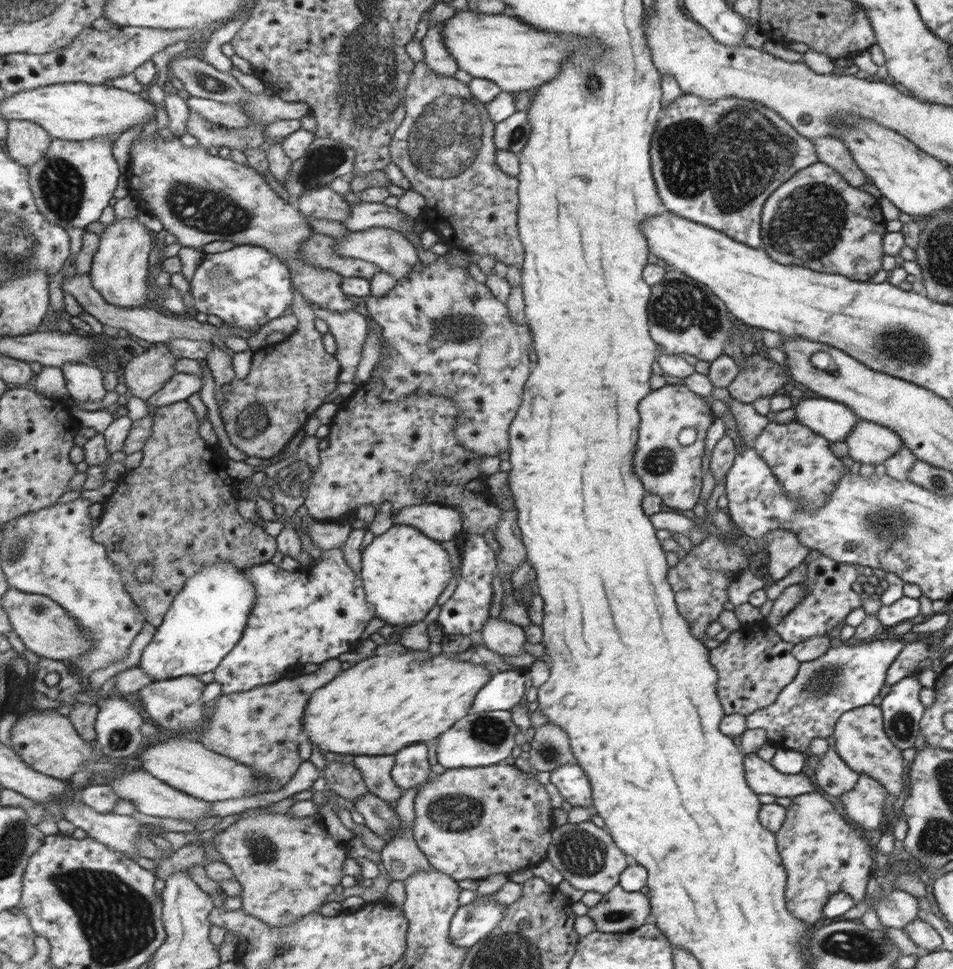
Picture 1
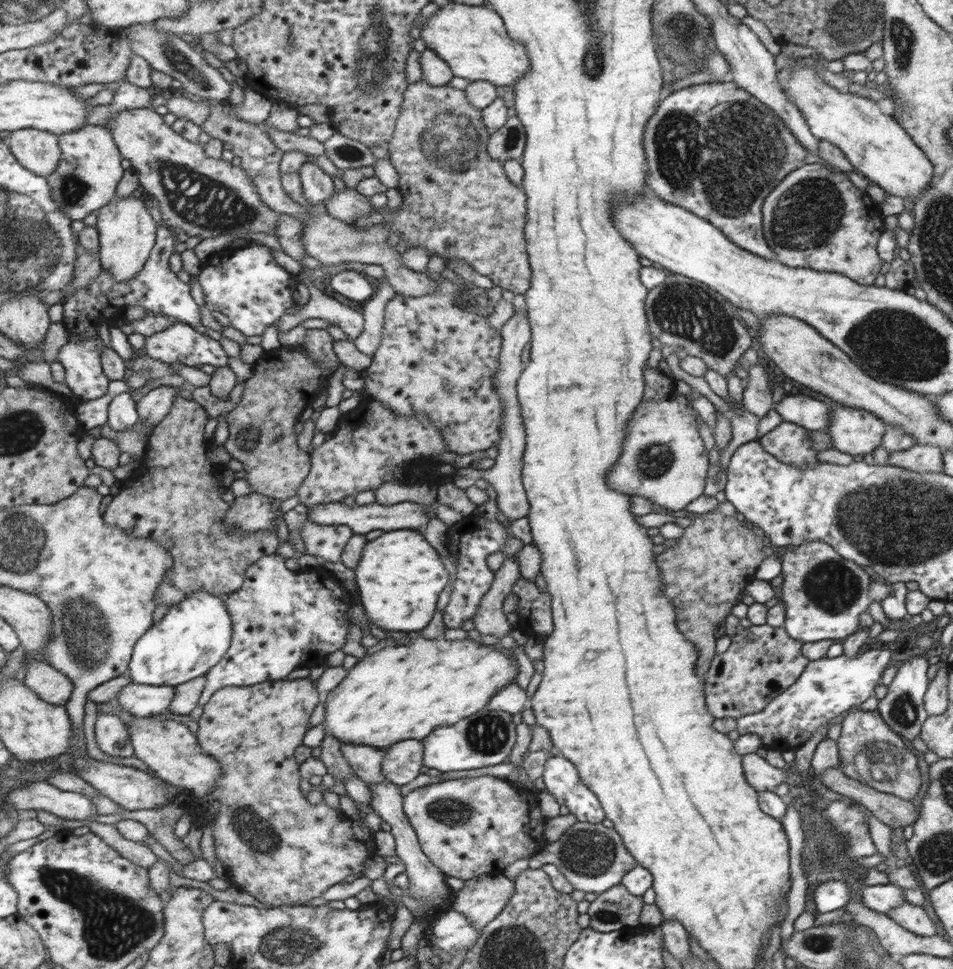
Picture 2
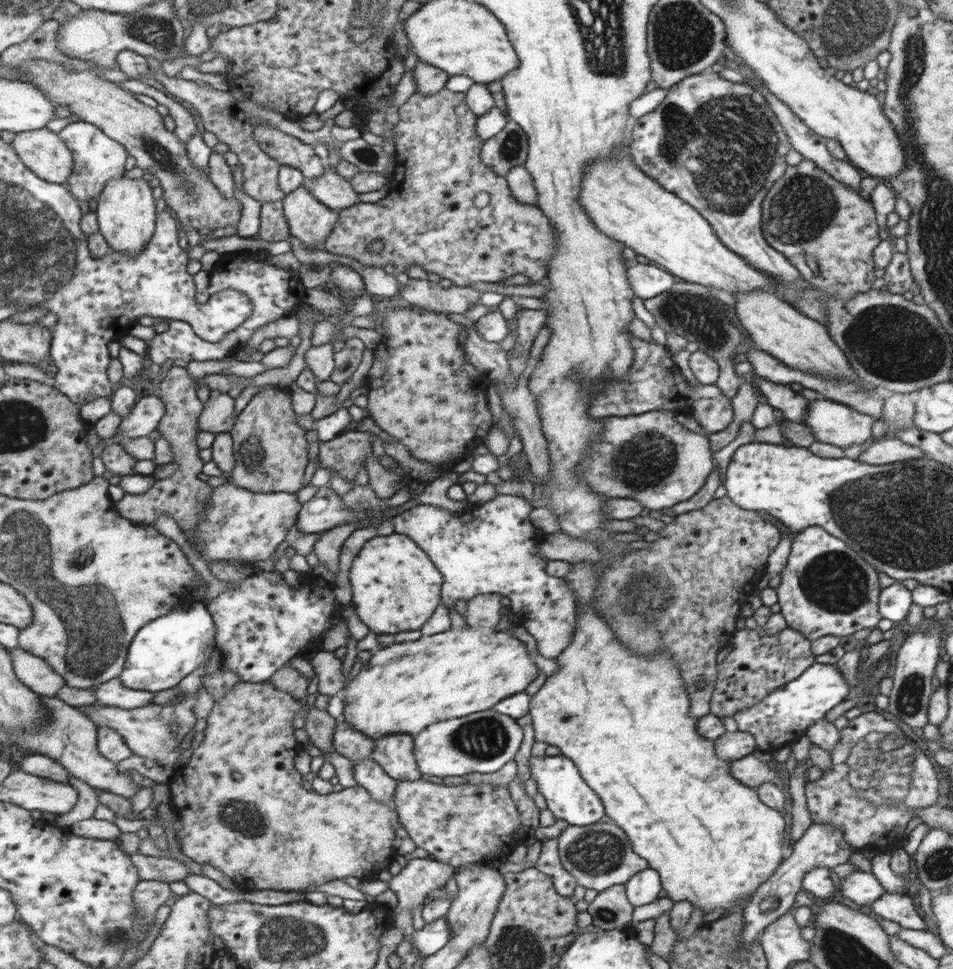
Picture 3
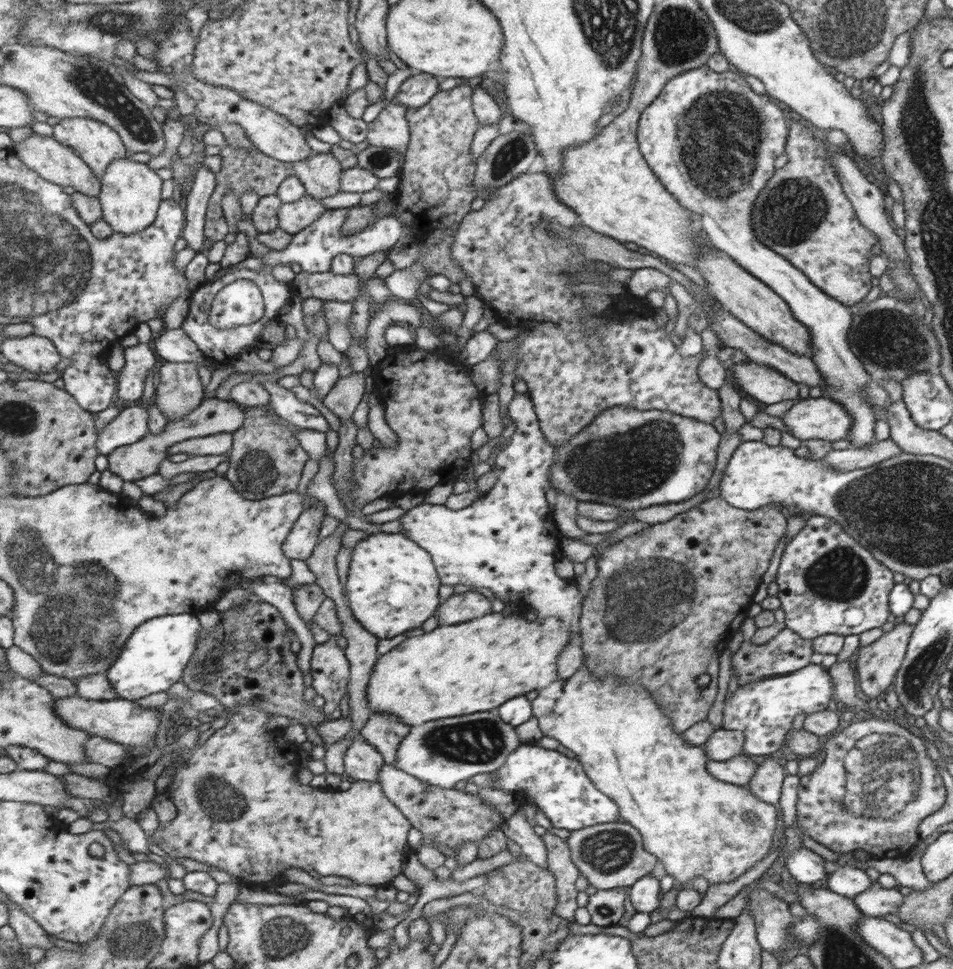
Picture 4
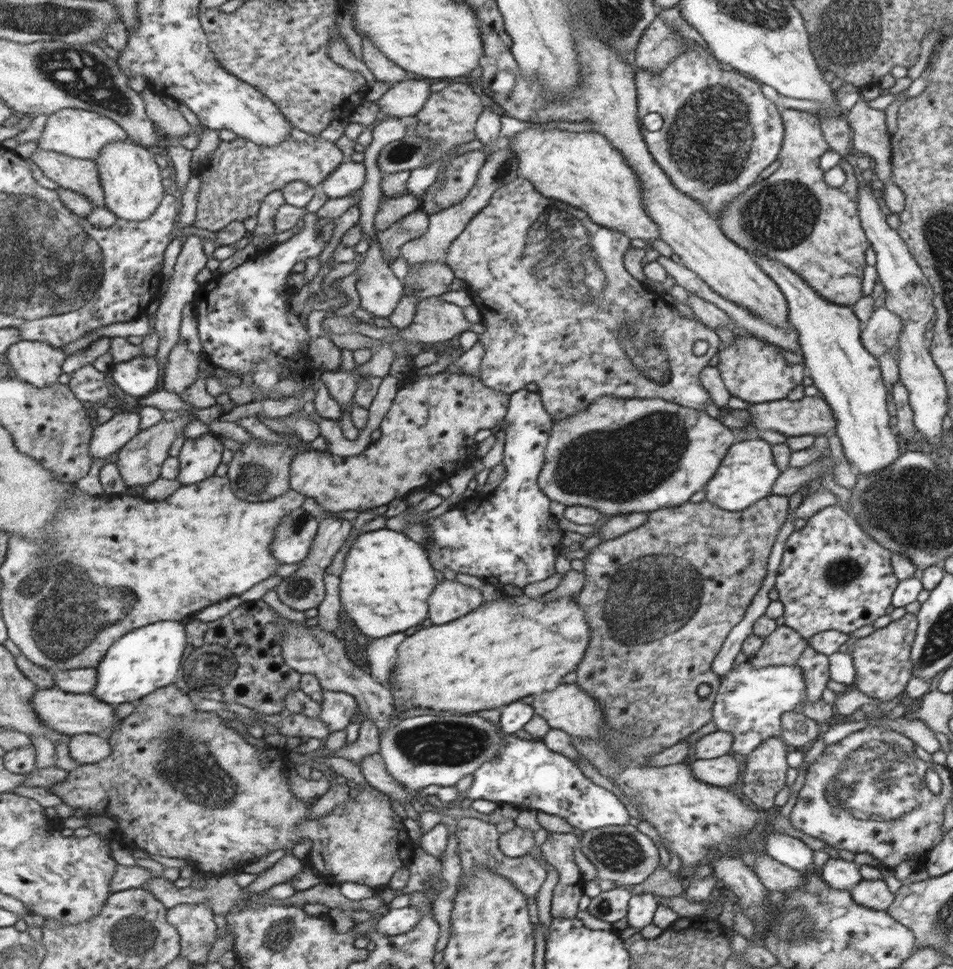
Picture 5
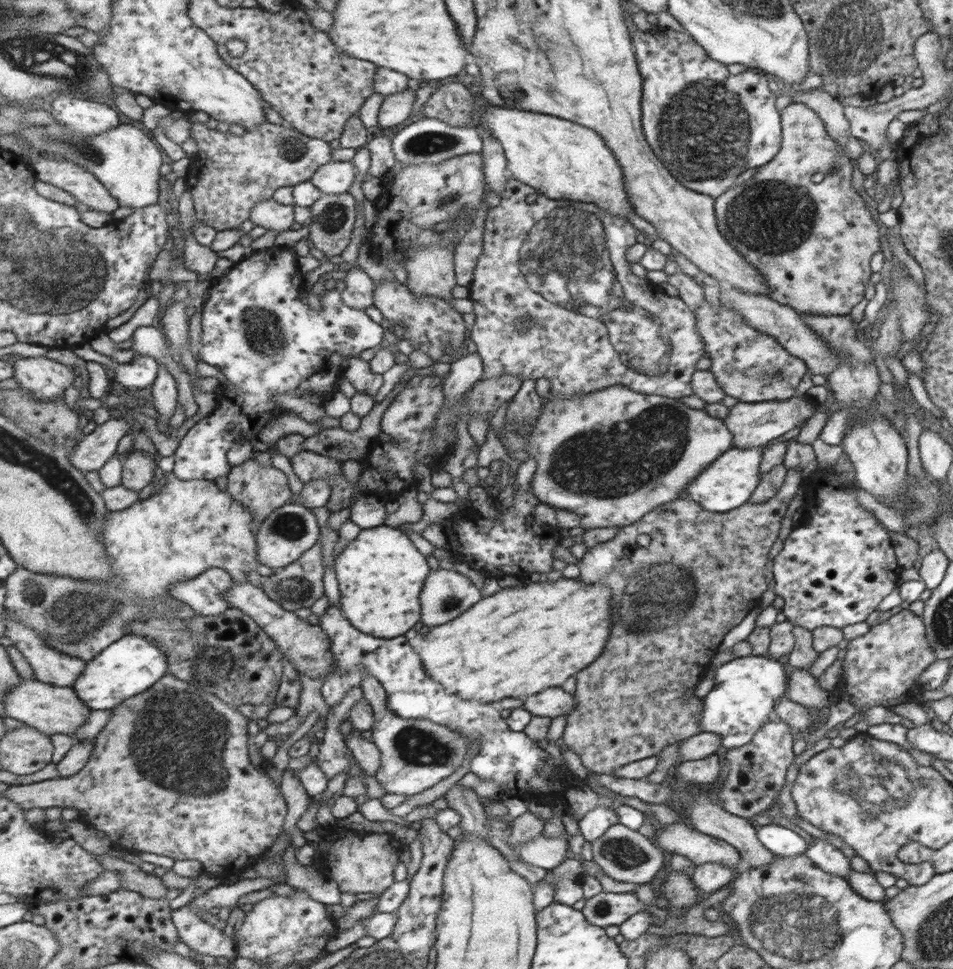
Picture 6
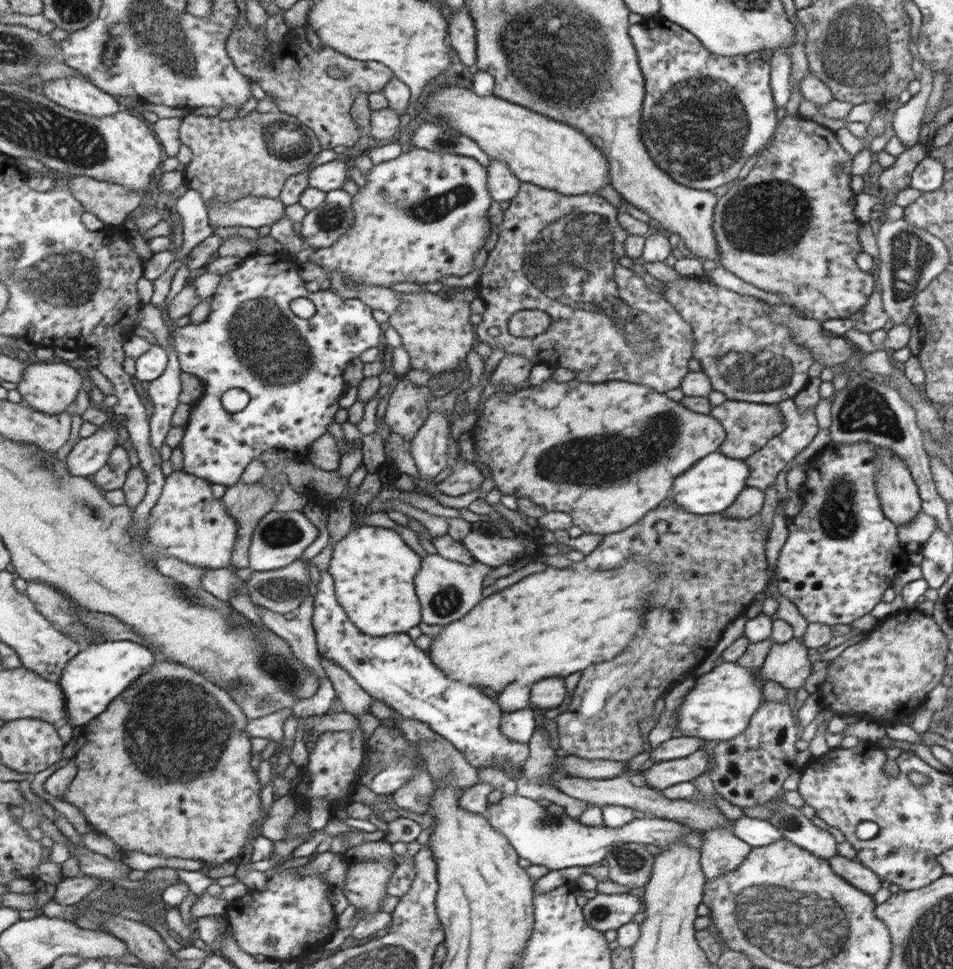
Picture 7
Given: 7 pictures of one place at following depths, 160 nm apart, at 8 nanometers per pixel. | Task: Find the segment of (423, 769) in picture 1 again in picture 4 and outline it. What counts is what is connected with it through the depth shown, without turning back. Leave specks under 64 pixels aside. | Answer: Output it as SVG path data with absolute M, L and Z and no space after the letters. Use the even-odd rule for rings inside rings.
M375 712L361 728L359 737L374 746L384 764L392 765L398 744L408 731L409 727L401 723L394 714Z

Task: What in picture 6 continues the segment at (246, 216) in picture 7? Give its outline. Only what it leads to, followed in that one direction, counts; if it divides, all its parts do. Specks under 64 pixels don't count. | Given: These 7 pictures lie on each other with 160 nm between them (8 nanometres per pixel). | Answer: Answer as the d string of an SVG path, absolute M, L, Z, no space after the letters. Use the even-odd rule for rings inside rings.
M273 199L264 200L253 207L250 220L254 225L283 232L295 224L295 208Z

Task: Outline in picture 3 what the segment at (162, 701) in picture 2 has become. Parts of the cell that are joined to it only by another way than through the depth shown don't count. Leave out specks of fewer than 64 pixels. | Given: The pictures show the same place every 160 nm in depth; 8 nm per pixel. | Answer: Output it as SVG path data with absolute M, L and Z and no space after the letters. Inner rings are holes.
M120 677L96 686L97 704L133 710L155 704L156 693L124 686Z

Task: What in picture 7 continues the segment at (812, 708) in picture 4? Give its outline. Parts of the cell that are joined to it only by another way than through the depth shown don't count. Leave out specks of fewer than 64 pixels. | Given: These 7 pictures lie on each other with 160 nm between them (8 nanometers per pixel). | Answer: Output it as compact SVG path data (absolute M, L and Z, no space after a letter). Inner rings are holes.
M722 662L714 666L707 674L695 676L692 678L691 688L681 701L677 711L679 717L673 730L678 730L683 738L699 738L705 741L718 740L725 741L735 739L738 735L745 732L749 720L755 715L758 708L761 707L761 680L759 680L759 670L751 668L741 668L736 662Z

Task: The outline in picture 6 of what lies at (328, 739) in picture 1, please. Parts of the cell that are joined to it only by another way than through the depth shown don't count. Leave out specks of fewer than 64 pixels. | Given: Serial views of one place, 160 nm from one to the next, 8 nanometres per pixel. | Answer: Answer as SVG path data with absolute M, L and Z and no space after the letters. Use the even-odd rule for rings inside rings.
M567 578L545 584L521 580L519 586L501 589L487 596L480 601L481 604L477 604L477 608L469 608L465 616L457 616L457 620L449 620L443 626L431 627L425 634L417 632L408 643L413 644L413 653L421 656L424 671L429 672L429 676L437 680L445 692L481 704L501 698L523 698L547 687L560 687L567 676L583 671L600 656L609 636L609 596L609 590L599 584L587 586Z

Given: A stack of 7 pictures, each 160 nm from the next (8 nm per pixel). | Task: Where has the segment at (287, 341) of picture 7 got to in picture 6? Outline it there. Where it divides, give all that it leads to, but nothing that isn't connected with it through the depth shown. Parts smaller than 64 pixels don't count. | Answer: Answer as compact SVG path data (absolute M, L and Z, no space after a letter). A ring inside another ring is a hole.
M273 250L263 251L263 254L251 254L250 257L243 259L224 276L215 280L209 288L207 300L203 304L202 308L202 335L201 345L199 347L200 362L210 364L216 367L227 378L229 385L223 385L222 391L217 394L218 406L206 417L197 421L186 433L186 435L179 442L179 445L175 451L175 465L173 468L174 473L181 480L216 480L220 476L228 476L234 466L229 464L229 458L227 458L227 452L231 450L234 442L239 440L256 442L259 432L263 427L267 427L269 423L274 422L275 419L282 417L285 414L293 414L290 410L280 409L274 401L270 398L276 394L286 394L289 396L295 396L296 398L311 398L311 396L319 396L324 400L330 399L339 390L339 379L343 376L344 370L342 362L348 358L355 358L362 350L368 348L374 348L379 346L381 338L383 338L383 328L379 323L373 322L363 310L357 308L351 308L347 306L343 300L341 300L341 294L335 290L325 291L321 300L322 311L315 311L313 308L309 308L308 305L303 304L299 300L301 296L301 286L303 286L303 278L299 278L299 268L297 268L297 254L295 250L279 250L277 252Z

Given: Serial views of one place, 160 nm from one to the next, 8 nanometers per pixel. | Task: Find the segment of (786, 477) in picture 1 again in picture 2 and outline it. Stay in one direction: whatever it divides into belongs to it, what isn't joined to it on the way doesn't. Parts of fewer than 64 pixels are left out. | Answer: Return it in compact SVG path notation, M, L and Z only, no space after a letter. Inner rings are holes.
M782 420L773 430L762 434L757 441L783 464L805 468L818 463L818 452L811 448L809 432L801 425Z

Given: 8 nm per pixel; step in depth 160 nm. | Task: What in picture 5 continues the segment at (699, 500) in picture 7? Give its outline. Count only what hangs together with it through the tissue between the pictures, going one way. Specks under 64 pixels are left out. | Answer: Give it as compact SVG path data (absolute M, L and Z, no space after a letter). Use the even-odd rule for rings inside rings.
M757 438L734 442L710 482L703 488L705 499L726 511L740 511L770 494L781 472L771 457L771 444Z

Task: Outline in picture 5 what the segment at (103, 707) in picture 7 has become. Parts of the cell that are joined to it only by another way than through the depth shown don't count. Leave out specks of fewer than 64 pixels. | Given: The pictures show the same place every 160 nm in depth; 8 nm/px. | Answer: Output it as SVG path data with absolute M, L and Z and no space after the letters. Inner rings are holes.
M163 620L143 628L137 628L120 638L105 660L101 662L96 690L92 692L97 698L118 706L123 703L139 701L156 690L173 684L181 675L182 664L188 653L188 636L184 620Z

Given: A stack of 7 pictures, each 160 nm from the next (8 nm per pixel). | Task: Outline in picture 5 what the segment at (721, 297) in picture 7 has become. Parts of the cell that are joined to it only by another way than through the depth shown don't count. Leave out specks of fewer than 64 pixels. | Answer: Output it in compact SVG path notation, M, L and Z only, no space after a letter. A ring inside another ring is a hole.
M749 333L735 334L732 342L722 342L721 348L722 349L718 352L719 362L716 367L720 372L723 385L731 397L744 400L748 404L781 400L781 398L785 398L785 396L789 394L791 388L799 386L801 380L803 380L803 374L801 374L801 370L803 370L804 367L803 362L790 364L790 362L784 359L784 356L780 355L778 347L761 339L757 339L755 336L749 335Z

